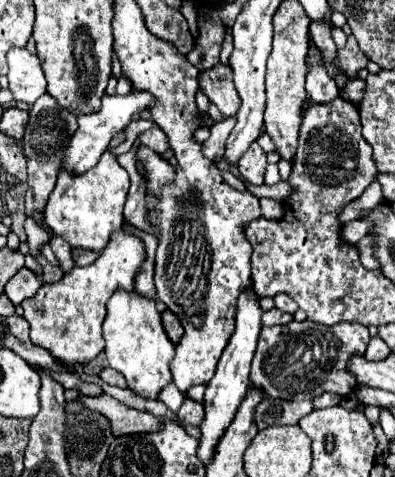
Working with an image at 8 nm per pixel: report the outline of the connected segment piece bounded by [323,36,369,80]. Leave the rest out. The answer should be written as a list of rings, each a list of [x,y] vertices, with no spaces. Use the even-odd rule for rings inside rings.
[[[353,36],[347,38],[345,48],[339,48],[339,56],[335,56],[335,64],[327,64],[327,60],[323,60],[323,66],[327,68],[327,74],[331,78],[335,78],[335,68],[343,68],[343,72],[347,72],[347,78],[357,78],[357,72],[361,68],[367,66],[367,56],[359,50],[357,40]]]

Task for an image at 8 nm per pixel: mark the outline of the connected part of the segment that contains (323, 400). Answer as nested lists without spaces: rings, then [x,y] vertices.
[[[321,394],[321,396],[317,396],[315,400],[313,400],[313,408],[315,410],[319,410],[319,408],[329,408],[329,406],[335,406],[335,404],[339,404],[339,396],[335,396],[335,394]]]

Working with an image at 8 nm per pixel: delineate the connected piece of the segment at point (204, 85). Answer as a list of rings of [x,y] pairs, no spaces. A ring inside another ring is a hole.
[[[217,64],[207,72],[199,74],[199,88],[203,94],[223,112],[225,118],[237,114],[239,110],[239,94],[231,80],[231,68],[225,64]]]

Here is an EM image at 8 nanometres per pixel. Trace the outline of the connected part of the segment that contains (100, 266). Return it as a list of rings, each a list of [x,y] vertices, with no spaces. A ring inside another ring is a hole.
[[[123,228],[111,236],[111,244],[107,244],[101,252],[101,256],[91,266],[75,266],[71,272],[63,274],[63,278],[57,284],[43,284],[35,298],[25,300],[21,306],[25,310],[25,318],[31,326],[29,336],[35,346],[47,348],[55,360],[59,360],[65,368],[73,370],[73,364],[87,364],[91,362],[99,352],[105,348],[105,340],[101,336],[101,324],[105,320],[105,304],[111,298],[111,294],[117,288],[133,290],[133,278],[139,272],[139,266],[145,260],[145,248],[143,242],[137,236],[129,236]]]

